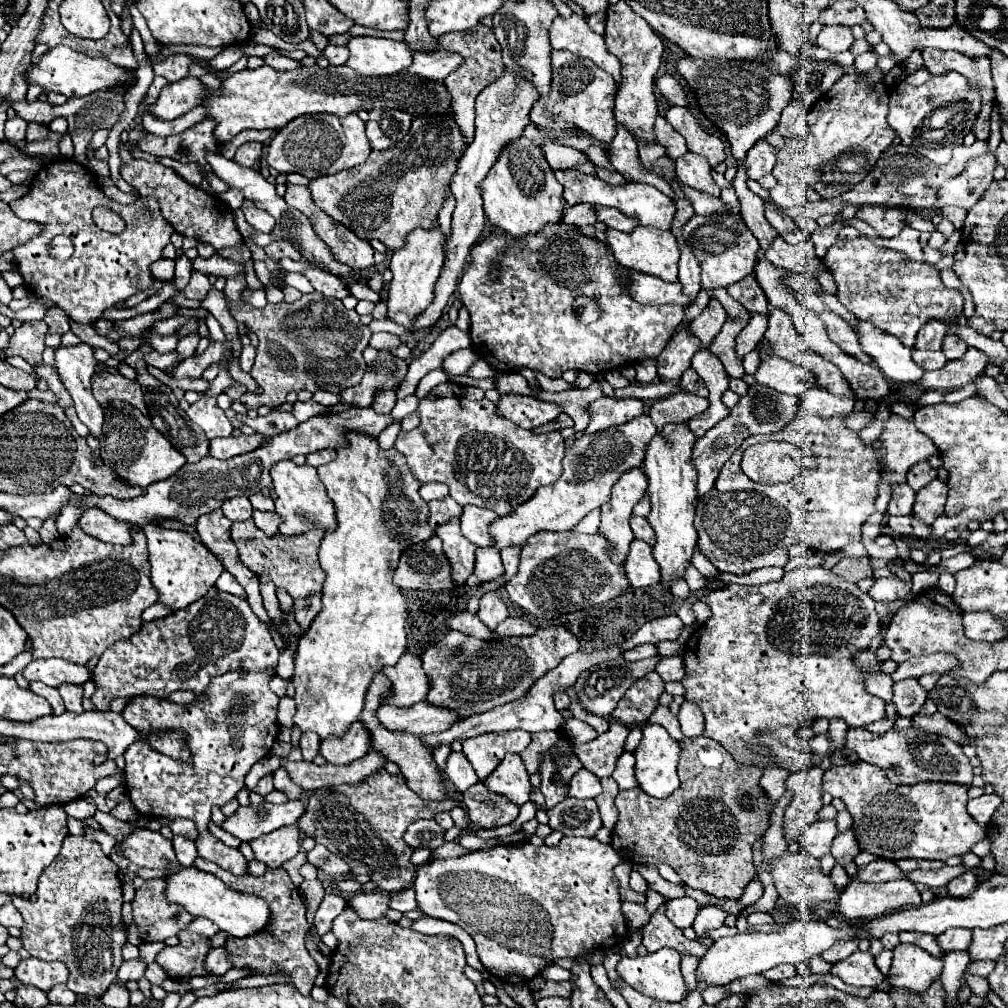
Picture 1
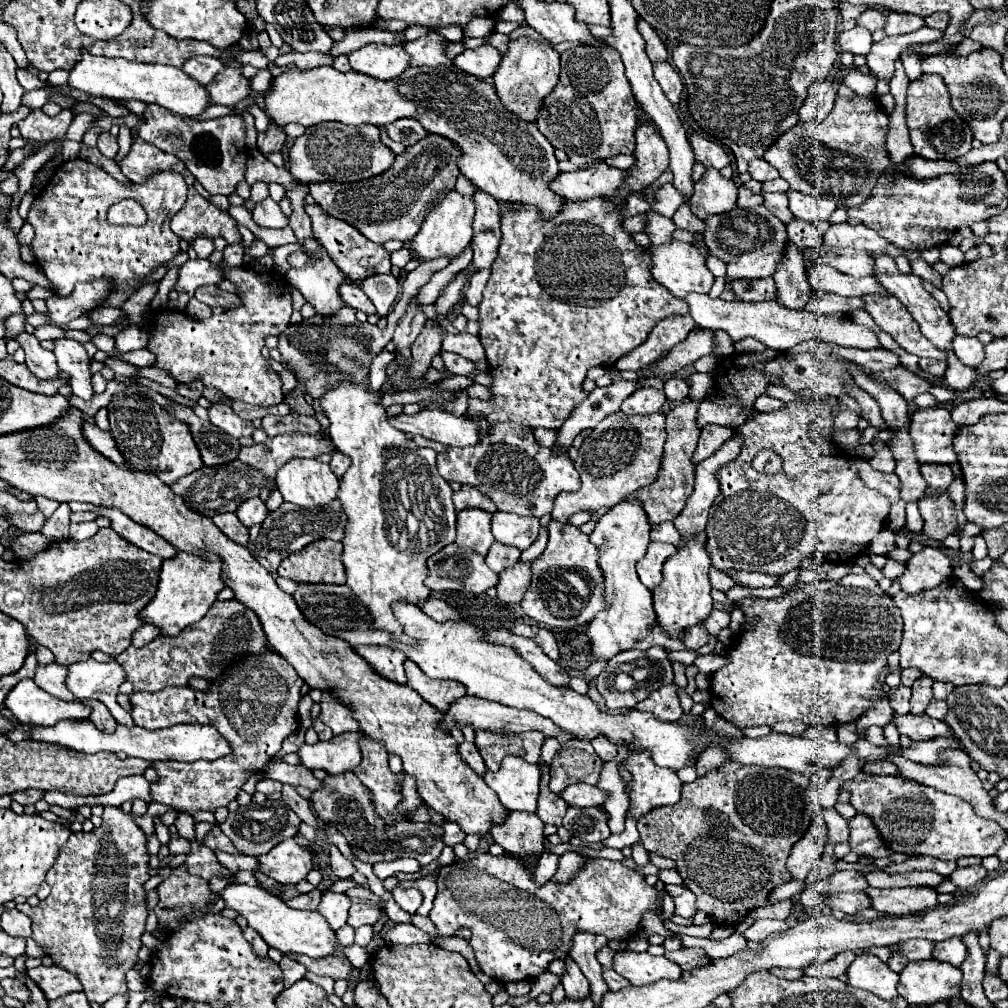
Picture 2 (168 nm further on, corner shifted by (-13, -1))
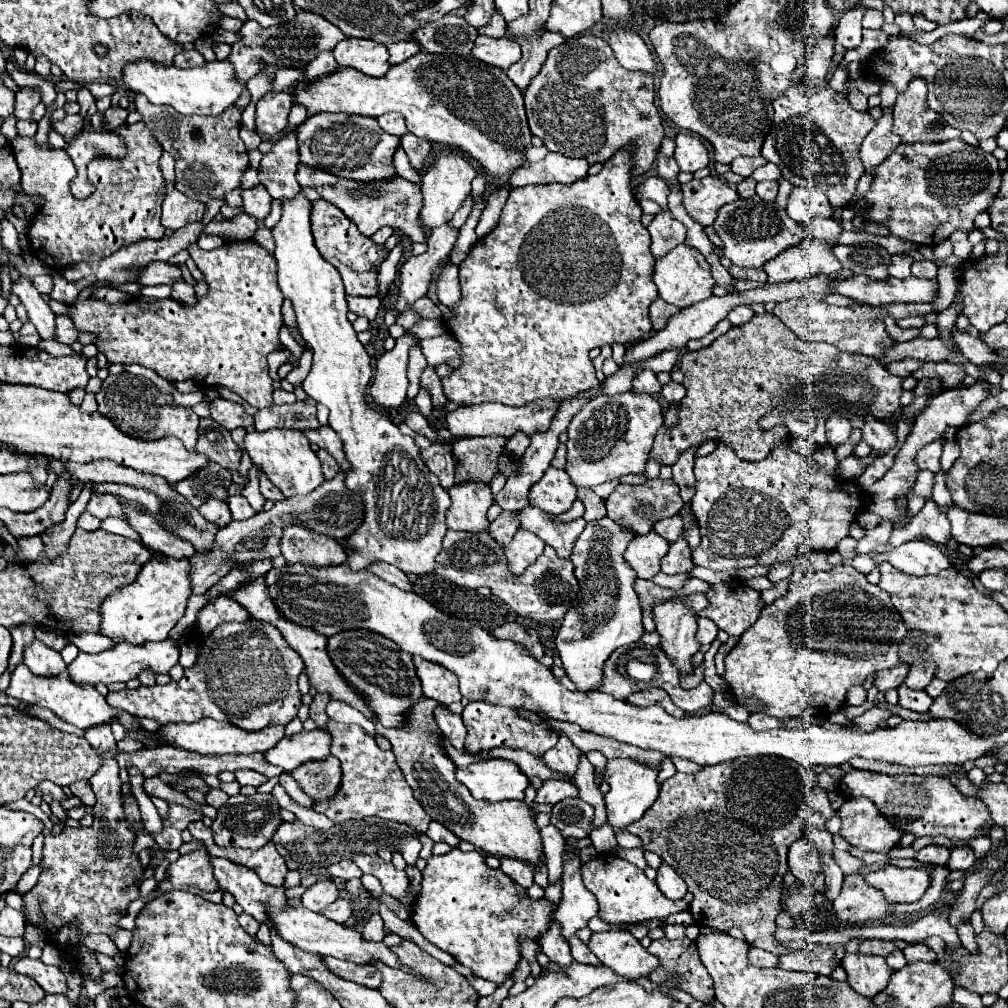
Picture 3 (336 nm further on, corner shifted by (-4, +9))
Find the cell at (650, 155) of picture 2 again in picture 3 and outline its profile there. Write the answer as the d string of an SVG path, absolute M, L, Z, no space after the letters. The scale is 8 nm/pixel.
M631 148L621 150L611 158L607 164L603 164L603 170L595 176L587 176L573 184L533 184L523 188L513 188L507 204L503 206L499 224L477 244L469 250L467 258L459 266L459 282L461 282L461 300L453 304L449 310L453 312L453 320L445 320L447 332L459 342L461 346L461 366L455 368L449 376L441 378L443 392L451 402L459 404L481 404L481 402L501 402L507 406L525 406L527 402L539 400L539 398L563 398L577 394L579 390L589 390L599 384L595 378L593 362L589 358L589 350L613 342L621 344L633 344L637 340L643 340L651 334L651 320L649 320L649 306L659 296L653 284L653 266L655 260L651 258L649 244L651 234L641 224L641 206L631 194Z

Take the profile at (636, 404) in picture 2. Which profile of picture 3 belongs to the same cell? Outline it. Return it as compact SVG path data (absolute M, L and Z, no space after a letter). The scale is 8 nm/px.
M639 370L633 382L633 390L645 394L657 394L661 392L661 382L657 380L657 374L653 370Z

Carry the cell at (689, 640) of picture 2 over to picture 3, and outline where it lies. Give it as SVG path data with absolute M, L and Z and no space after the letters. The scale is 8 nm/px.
M697 618L697 626L699 626L699 630L697 630L697 638L699 638L701 644L711 644L711 642L717 638L719 628L717 628L717 624L715 624L713 620Z

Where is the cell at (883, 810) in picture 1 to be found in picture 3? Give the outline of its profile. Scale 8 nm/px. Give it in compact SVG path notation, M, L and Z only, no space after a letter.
M851 770L839 782L839 792L847 798L867 796L887 816L887 820L905 834L917 836L947 836L953 842L973 840L975 832L989 820L989 810L979 798L963 796L947 778L915 776L915 774L877 774Z

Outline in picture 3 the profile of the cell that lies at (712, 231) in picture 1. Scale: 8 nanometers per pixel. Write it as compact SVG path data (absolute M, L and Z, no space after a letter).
M759 196L739 198L737 202L723 206L713 228L725 244L723 256L741 268L761 268L783 250L793 248L811 236L807 226L793 222L783 208L779 208L775 202L761 200Z

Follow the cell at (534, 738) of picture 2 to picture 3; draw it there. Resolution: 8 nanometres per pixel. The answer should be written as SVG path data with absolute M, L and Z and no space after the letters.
M469 702L463 708L463 724L467 728L465 748L471 750L471 754L479 754L479 750L493 750L493 748L521 748L535 756L543 756L549 748L557 744L557 732L549 726L543 712L537 712L543 720L539 724L529 722L527 718L521 718L517 712L521 708L509 708L509 706L497 706L489 702Z

